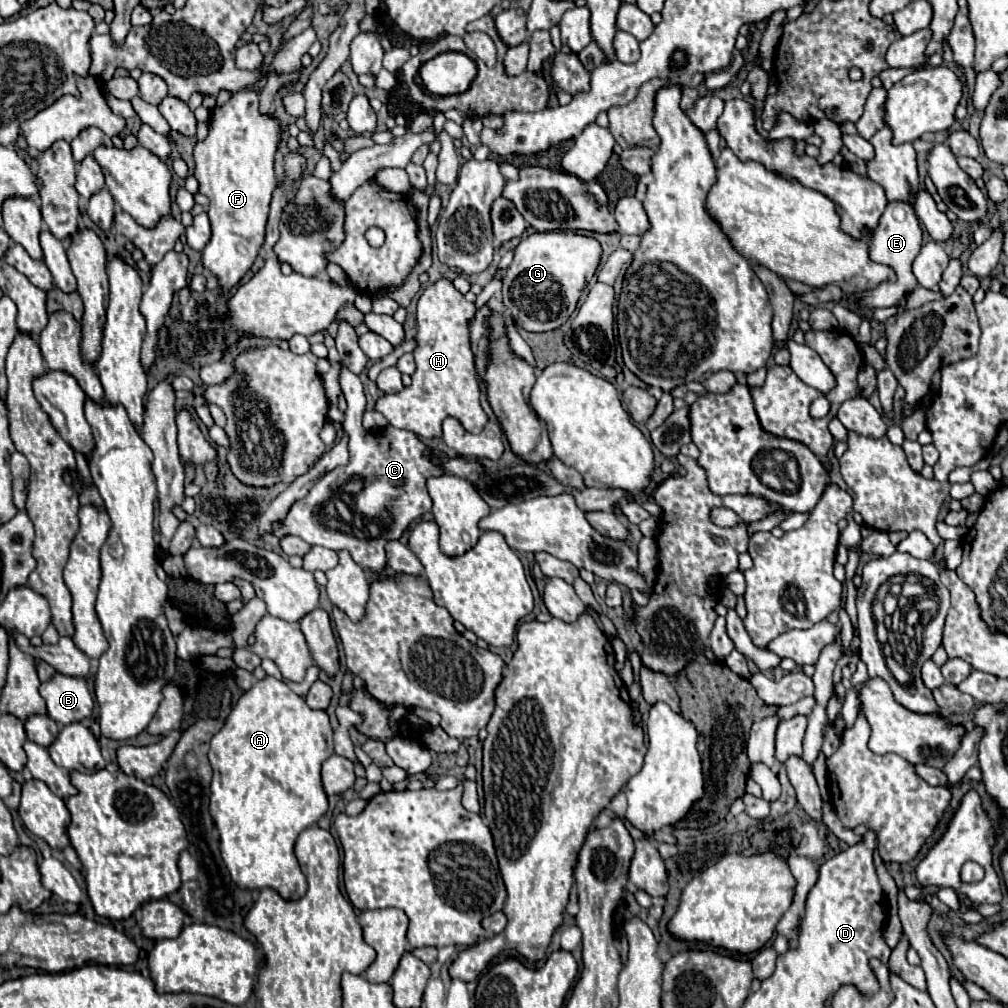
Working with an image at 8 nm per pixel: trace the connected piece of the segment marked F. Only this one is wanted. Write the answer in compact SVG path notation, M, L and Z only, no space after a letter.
M245 89L235 93L225 105L211 111L209 119L209 135L205 141L197 141L193 149L195 157L195 179L199 181L199 191L211 199L209 203L209 219L211 219L211 231L213 237L207 243L203 253L203 265L213 275L219 277L219 283L225 289L231 289L239 283L239 279L249 271L253 265L263 239L265 239L265 223L269 215L269 203L271 195L277 187L275 177L275 151L281 137L281 125L279 119L273 115L263 115L259 111L259 91L257 89Z

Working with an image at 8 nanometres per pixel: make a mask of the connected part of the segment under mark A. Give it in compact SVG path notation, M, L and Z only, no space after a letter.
M267 675L265 679L257 681L249 691L245 691L241 695L241 699L235 703L235 707L231 709L225 725L221 727L221 731L211 739L211 751L209 751L209 761L211 761L211 767L213 767L213 781L211 781L211 803L209 803L209 809L211 809L211 815L213 815L213 821L219 829L219 839L221 839L221 857L231 873L231 879L243 887L243 889L263 889L263 887L273 887L283 899L299 899L305 895L307 891L307 877L305 873L301 871L299 863L297 863L297 857L293 853L293 845L295 845L295 839L297 835L311 827L313 823L317 823L317 819L321 815L325 815L327 811L327 795L321 787L321 763L333 755L333 729L329 725L329 717L325 711L317 711L317 709L311 709L303 697L299 697L297 693L293 693L289 689L289 685L283 681L283 679L275 679L271 675Z

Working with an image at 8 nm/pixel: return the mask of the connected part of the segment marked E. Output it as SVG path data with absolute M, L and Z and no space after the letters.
M889 201L885 213L881 215L877 231L873 235L873 241L869 245L869 257L873 261L877 261L877 263L885 263L885 265L893 267L895 273L897 273L897 281L895 283L881 283L877 289L873 289L869 293L863 293L863 295L853 295L849 299L851 309L863 313L865 309L887 307L887 305L897 303L905 293L909 293L909 291L913 291L917 287L917 281L915 281L913 271L911 271L911 263L917 257L917 253L921 251L921 245L923 245L921 235L923 235L923 229L921 229L921 223L919 223L913 207L909 207L909 203L893 203L893 201Z

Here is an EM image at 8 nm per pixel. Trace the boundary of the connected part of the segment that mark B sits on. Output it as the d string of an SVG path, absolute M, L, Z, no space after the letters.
M53 673L53 677L39 687L39 693L47 703L49 717L61 725L83 721L93 711L93 697L85 679Z

